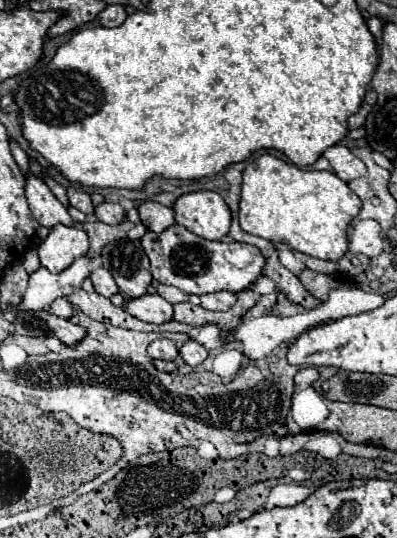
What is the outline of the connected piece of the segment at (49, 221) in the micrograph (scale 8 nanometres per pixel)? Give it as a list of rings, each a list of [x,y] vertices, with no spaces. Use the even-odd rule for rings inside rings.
[[[29,174],[25,188],[27,188],[27,200],[29,200],[31,214],[41,226],[53,228],[57,224],[63,224],[63,226],[73,224],[67,208],[53,196],[53,192],[47,188],[45,182]]]

